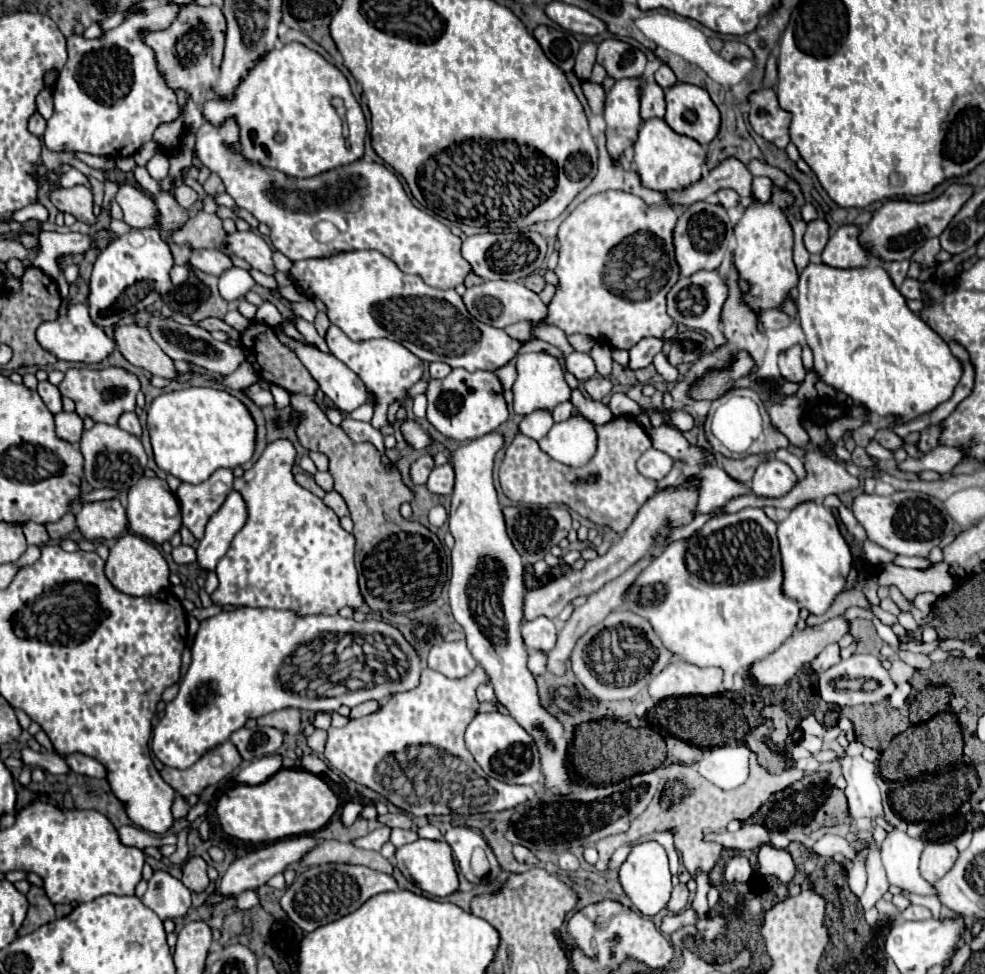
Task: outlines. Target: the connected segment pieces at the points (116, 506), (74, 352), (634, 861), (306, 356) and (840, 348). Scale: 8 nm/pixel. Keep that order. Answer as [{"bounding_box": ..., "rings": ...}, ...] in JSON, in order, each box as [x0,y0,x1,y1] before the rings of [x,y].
[{"bounding_box":[76,498,126,540],"rings":[[[118,498],[90,502],[76,512],[76,524],[88,540],[118,538],[126,528],[126,510]]]},{"bounding_box":[36,304,116,364],"rings":[[[72,304],[64,316],[58,316],[52,322],[42,322],[36,330],[36,340],[44,350],[52,352],[58,360],[86,362],[86,364],[102,362],[116,348],[116,342],[90,320],[86,304]]]},{"bounding_box":[618,842,672,916],"rings":[[[644,842],[642,846],[634,846],[618,870],[618,880],[624,894],[644,916],[656,916],[662,908],[666,908],[672,892],[670,878],[672,874],[668,870],[668,856],[658,842]]]},{"bounding_box":[274,328,374,412],"rings":[[[274,328],[274,332],[276,332],[276,336],[280,338],[280,342],[282,342],[284,346],[288,346],[290,350],[296,352],[296,356],[300,358],[300,362],[308,368],[308,372],[312,374],[312,378],[318,382],[320,390],[322,390],[340,410],[352,412],[352,410],[356,410],[358,406],[362,406],[362,404],[366,404],[366,402],[374,402],[374,396],[370,396],[370,394],[366,392],[366,386],[362,384],[362,380],[358,380],[358,376],[356,376],[350,368],[346,368],[346,364],[342,364],[336,356],[330,356],[328,352],[322,352],[322,350],[318,350],[318,348],[312,346],[312,344],[294,340],[294,338],[286,336],[284,332],[280,332],[280,328]]]},{"bounding_box":[796,262,962,422],"rings":[[[810,262],[800,274],[796,308],[822,382],[852,396],[854,402],[866,406],[872,414],[894,414],[902,422],[912,420],[948,400],[962,376],[962,366],[952,356],[948,344],[918,314],[908,310],[904,296],[882,266],[830,268],[828,264]]]}]

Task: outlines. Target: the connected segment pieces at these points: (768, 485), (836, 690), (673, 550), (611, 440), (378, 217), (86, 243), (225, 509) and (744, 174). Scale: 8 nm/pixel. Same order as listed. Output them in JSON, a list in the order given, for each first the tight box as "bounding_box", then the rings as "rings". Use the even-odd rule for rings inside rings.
[{"bounding_box":[752,458,798,498],"rings":[[[770,458],[758,466],[752,478],[752,492],[764,498],[778,498],[786,496],[786,492],[790,492],[790,488],[794,488],[796,482],[798,478],[788,464]]]},{"bounding_box":[818,654,894,706],"rings":[[[852,654],[848,660],[840,660],[838,664],[830,666],[818,678],[820,696],[828,704],[836,706],[858,706],[858,704],[876,704],[888,698],[894,692],[894,682],[890,680],[888,670],[882,668],[880,660],[872,654]]]},{"bounding_box":[626,508,800,690],"rings":[[[744,508],[736,514],[722,514],[722,516],[716,516],[712,518],[702,530],[698,530],[694,536],[686,538],[686,540],[678,540],[678,542],[672,542],[662,556],[654,558],[640,574],[638,578],[634,580],[634,584],[628,588],[626,596],[626,606],[630,612],[646,618],[654,632],[658,634],[658,638],[662,640],[662,644],[676,656],[676,658],[682,658],[686,660],[688,664],[694,664],[694,666],[700,666],[700,668],[706,668],[706,666],[720,666],[724,670],[724,686],[728,690],[732,690],[732,676],[738,674],[738,672],[744,672],[754,660],[762,660],[766,658],[768,654],[772,654],[776,648],[782,646],[782,642],[790,636],[790,632],[794,630],[796,622],[798,622],[798,612],[800,612],[800,606],[786,598],[782,594],[782,562],[780,562],[780,550],[778,550],[778,540],[776,540],[776,522],[770,520],[762,508]]]},{"bounding_box":[498,416,658,534],"rings":[[[626,416],[614,418],[604,426],[596,426],[596,432],[596,456],[580,468],[570,468],[560,462],[554,462],[546,452],[538,448],[536,440],[530,440],[528,436],[522,436],[522,432],[518,432],[508,444],[498,470],[504,494],[514,502],[538,506],[566,504],[582,518],[600,526],[608,526],[614,532],[622,534],[634,520],[640,506],[658,490],[658,484],[654,480],[644,478],[636,470],[636,460],[644,454],[644,450],[652,446],[652,442],[648,434],[632,418]]]},{"bounding_box":[194,120,472,290],"rings":[[[228,120],[224,126],[212,126],[210,122],[204,122],[200,130],[196,132],[194,152],[198,154],[198,160],[204,166],[208,166],[212,172],[216,172],[224,180],[226,192],[234,198],[236,206],[248,210],[258,222],[268,224],[270,240],[274,248],[280,250],[290,260],[302,260],[302,258],[314,258],[314,256],[320,258],[320,256],[330,256],[330,254],[344,252],[344,250],[378,250],[386,258],[396,262],[396,266],[402,272],[418,274],[428,286],[434,286],[440,290],[456,288],[458,284],[464,282],[466,274],[472,272],[470,264],[460,254],[462,240],[454,236],[450,228],[444,226],[440,220],[418,210],[408,198],[408,194],[404,192],[398,176],[382,164],[356,160],[352,164],[346,164],[346,166],[322,172],[318,176],[312,176],[312,178],[304,178],[304,180],[286,176],[278,170],[254,168],[254,164],[246,162],[242,154],[238,152],[238,126],[234,120]],[[226,144],[230,144],[232,150],[228,150]],[[320,220],[328,220],[338,228],[338,236],[332,242],[322,244],[312,236],[312,228]]]},{"bounding_box":[32,232,90,278],"rings":[[[40,232],[40,252],[34,256],[32,264],[46,272],[50,278],[54,278],[58,272],[54,270],[54,260],[60,254],[80,254],[88,252],[90,248],[90,236],[84,234],[60,234],[60,232]]]},{"bounding_box":[196,490,248,570],"rings":[[[232,490],[222,508],[210,518],[206,534],[196,550],[198,564],[204,570],[216,568],[218,560],[226,554],[234,534],[246,524],[246,518],[248,518],[246,502],[242,500],[242,494],[238,490]]]},{"bounding_box":[666,158,752,208],"rings":[[[728,158],[720,166],[716,166],[706,178],[700,178],[690,188],[666,192],[666,202],[686,208],[698,200],[706,200],[706,196],[716,194],[720,188],[732,188],[740,194],[742,200],[746,200],[752,188],[752,174],[748,172],[746,164],[736,158]]]}]

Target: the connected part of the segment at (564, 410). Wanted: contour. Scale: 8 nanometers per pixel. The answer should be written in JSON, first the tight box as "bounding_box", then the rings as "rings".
{"bounding_box":[552,402,574,422],"rings":[[[562,402],[560,406],[556,406],[556,408],[552,410],[552,418],[554,418],[556,422],[562,422],[562,420],[568,420],[568,418],[572,416],[572,412],[574,412],[572,402]]]}

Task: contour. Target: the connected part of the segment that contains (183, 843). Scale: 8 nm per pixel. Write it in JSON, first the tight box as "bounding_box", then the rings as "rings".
{"bounding_box":[170,825,190,865],"rings":[[[188,825],[178,834],[176,851],[173,853],[173,855],[170,856],[170,861],[175,865],[183,865],[189,858],[189,848],[187,845],[189,827],[190,825]]]}

